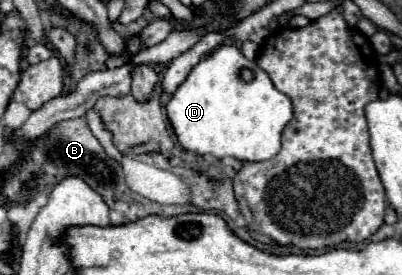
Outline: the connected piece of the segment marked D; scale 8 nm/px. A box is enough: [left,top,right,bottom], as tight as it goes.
[166,46,294,162]

